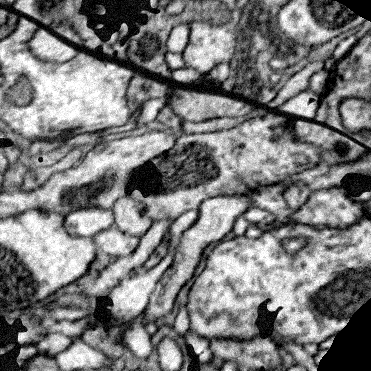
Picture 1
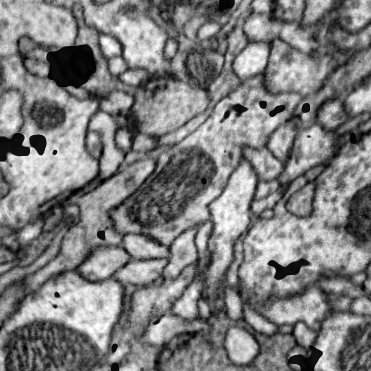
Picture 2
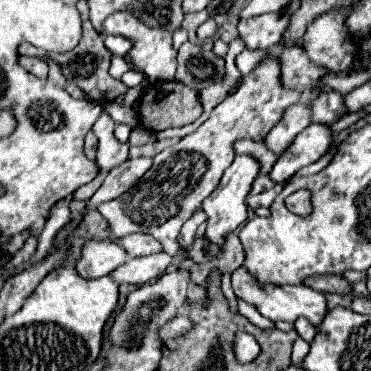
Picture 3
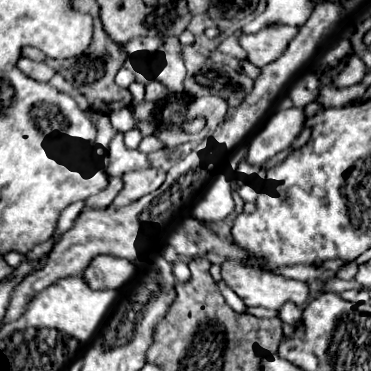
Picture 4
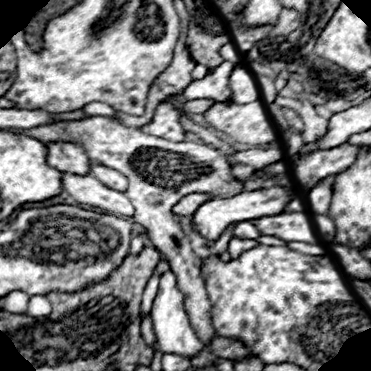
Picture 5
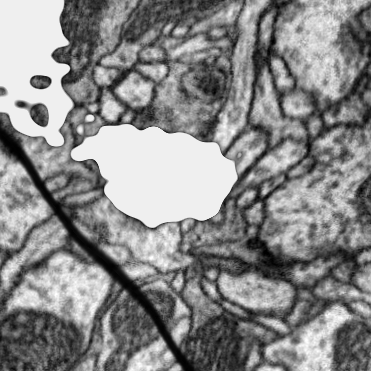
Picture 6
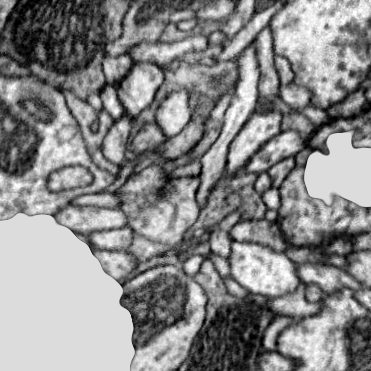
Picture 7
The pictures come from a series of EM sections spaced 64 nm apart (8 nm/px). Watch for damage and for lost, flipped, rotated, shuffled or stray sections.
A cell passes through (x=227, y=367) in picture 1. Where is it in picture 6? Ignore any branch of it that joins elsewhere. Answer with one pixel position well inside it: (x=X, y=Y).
(x=297, y=318)

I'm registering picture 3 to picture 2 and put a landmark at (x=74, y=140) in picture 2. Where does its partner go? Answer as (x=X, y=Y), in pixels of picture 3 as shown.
(x=74, y=141)

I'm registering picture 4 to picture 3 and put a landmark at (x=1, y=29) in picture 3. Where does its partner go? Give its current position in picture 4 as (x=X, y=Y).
(x=9, y=33)

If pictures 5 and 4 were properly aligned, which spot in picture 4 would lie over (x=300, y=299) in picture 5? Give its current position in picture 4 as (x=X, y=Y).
(x=326, y=188)

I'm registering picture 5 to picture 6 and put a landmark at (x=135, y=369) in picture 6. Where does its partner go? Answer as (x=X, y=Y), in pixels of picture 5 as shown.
(x=19, y=273)

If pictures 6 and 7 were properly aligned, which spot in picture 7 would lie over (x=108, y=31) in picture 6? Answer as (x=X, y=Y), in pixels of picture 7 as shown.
(x=116, y=17)

